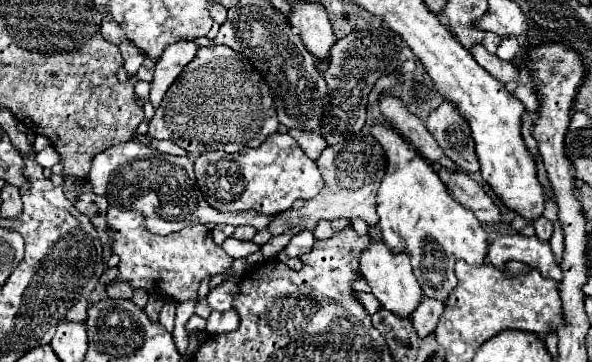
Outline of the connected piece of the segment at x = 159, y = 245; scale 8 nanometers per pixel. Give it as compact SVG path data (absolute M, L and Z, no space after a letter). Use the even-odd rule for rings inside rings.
M110 207L108 209L108 225L114 231L112 253L120 255L120 275L118 281L130 281L132 287L142 287L154 293L154 287L168 295L172 301L188 301L197 299L198 285L206 275L227 273L234 259L212 241L212 233L204 225L186 227L182 231L170 235L154 235L146 229L144 219L136 211Z

